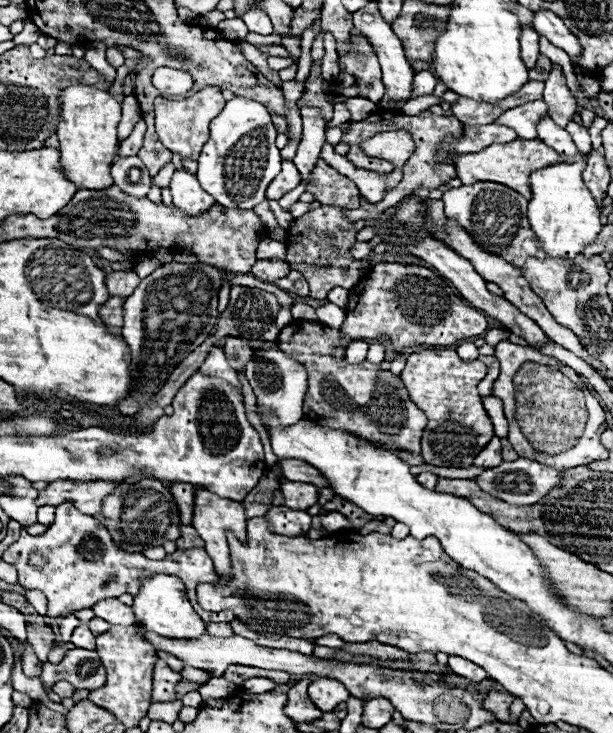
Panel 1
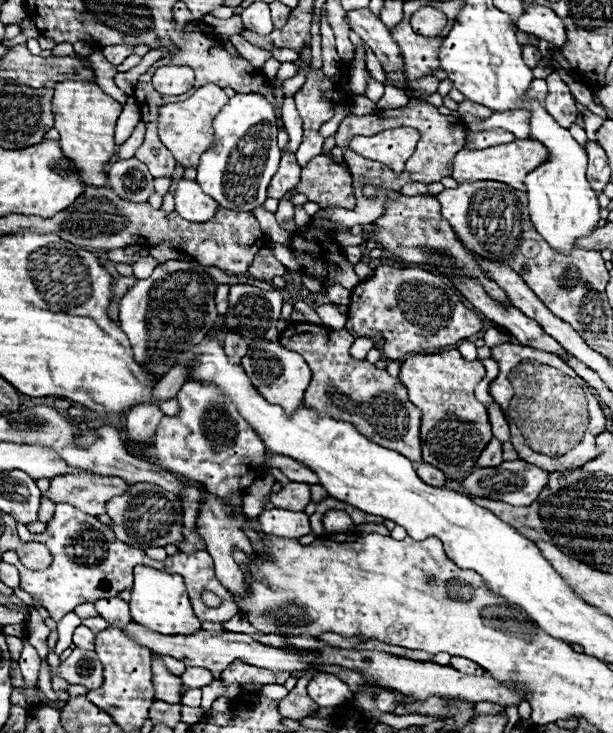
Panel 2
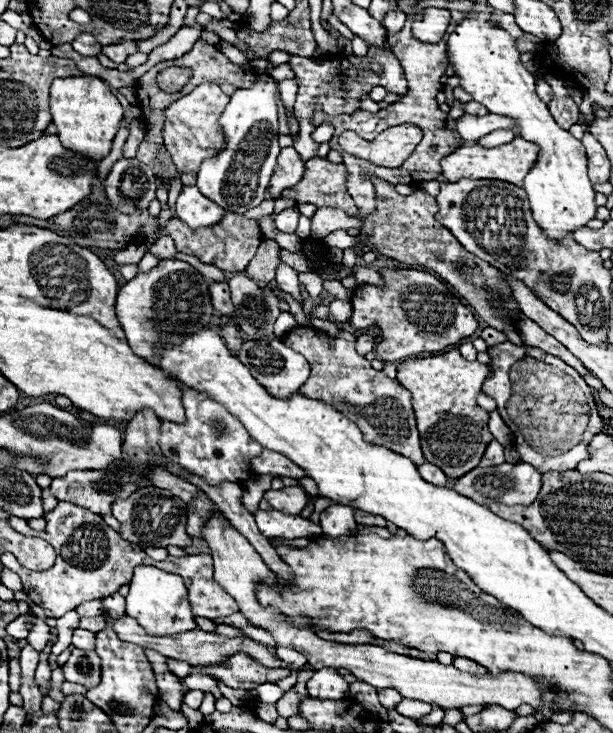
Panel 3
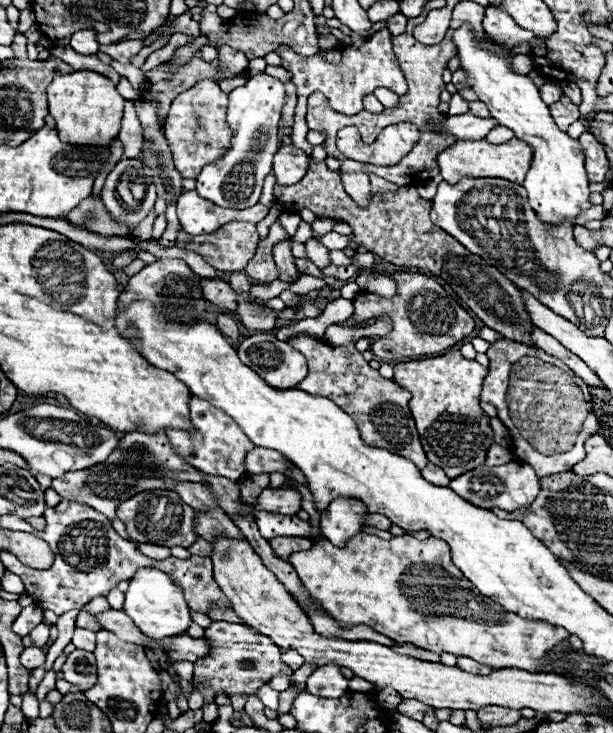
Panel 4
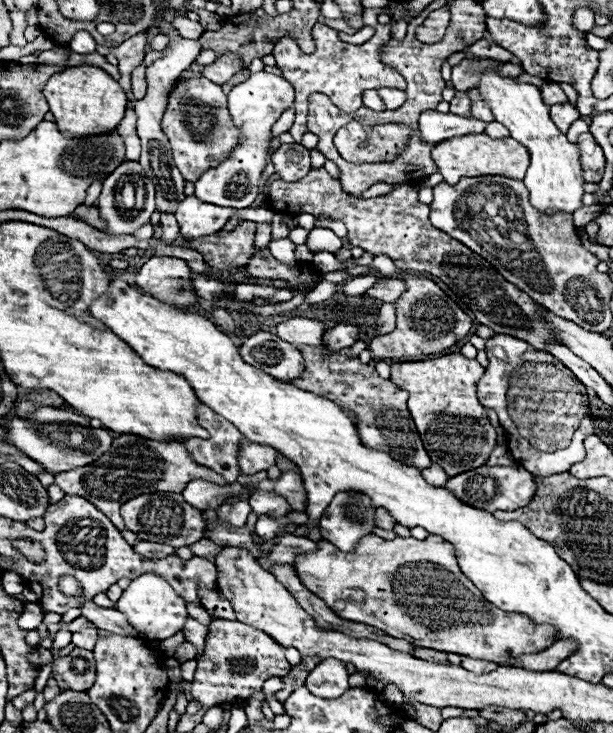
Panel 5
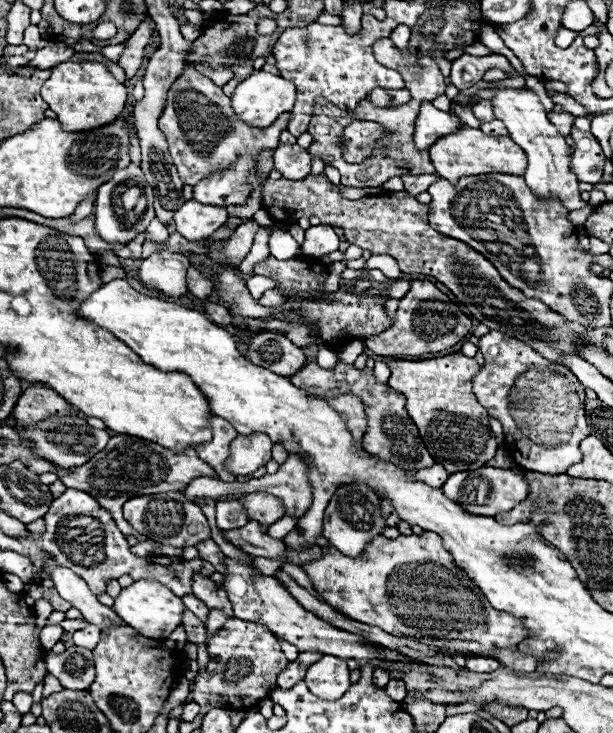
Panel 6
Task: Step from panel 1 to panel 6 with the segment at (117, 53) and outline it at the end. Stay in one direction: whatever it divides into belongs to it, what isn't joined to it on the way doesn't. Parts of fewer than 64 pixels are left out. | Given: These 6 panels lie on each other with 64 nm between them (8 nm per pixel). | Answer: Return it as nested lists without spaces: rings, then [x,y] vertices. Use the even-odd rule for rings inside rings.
[[[146,16],[144,22],[136,28],[136,32],[126,40],[126,50],[124,50],[124,54],[120,56],[118,64],[124,68],[128,80],[130,80],[130,78],[136,74],[136,70],[140,68],[140,62],[142,62],[142,58],[144,58],[144,48],[146,48],[146,44],[150,42],[152,32],[154,32],[154,30],[152,30],[152,18]]]

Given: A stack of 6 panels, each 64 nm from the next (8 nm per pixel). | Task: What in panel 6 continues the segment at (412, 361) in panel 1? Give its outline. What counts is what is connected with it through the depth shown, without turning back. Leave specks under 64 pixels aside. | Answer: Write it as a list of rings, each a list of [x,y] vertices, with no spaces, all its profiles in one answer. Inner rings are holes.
[[[448,354],[440,358],[428,358],[428,360],[392,360],[388,362],[388,368],[392,370],[392,376],[388,384],[402,392],[406,396],[406,410],[414,424],[420,430],[420,436],[428,448],[428,452],[434,456],[438,464],[442,464],[448,474],[454,472],[464,472],[464,470],[474,470],[482,468],[492,456],[496,454],[496,438],[490,428],[490,416],[482,416],[484,408],[474,400],[474,394],[470,392],[470,380],[478,374],[480,364],[474,358],[466,358],[464,354]]]

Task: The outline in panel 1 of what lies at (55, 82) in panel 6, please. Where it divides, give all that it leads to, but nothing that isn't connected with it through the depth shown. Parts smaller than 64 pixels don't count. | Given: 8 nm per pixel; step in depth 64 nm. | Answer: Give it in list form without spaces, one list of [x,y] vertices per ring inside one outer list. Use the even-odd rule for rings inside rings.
[[[74,84],[60,92],[60,122],[56,134],[60,138],[62,168],[78,188],[112,186],[110,164],[118,152],[116,126],[120,122],[120,102],[108,92],[94,86]]]

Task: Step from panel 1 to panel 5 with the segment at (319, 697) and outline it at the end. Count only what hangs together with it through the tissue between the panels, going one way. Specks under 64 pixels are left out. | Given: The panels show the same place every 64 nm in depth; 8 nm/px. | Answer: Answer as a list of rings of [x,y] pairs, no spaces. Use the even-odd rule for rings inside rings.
[[[336,658],[322,660],[306,678],[306,686],[314,696],[320,698],[338,698],[342,692],[346,692],[348,686],[348,672],[346,664],[342,664]]]

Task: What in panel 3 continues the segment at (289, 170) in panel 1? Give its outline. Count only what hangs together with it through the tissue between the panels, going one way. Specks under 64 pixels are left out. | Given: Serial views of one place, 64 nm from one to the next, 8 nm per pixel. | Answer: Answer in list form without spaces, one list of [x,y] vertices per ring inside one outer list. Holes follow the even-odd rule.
[[[288,146],[282,148],[278,160],[276,160],[276,168],[270,180],[270,194],[274,198],[280,198],[282,190],[298,184],[298,180],[304,176],[304,162],[300,158],[300,154]]]

